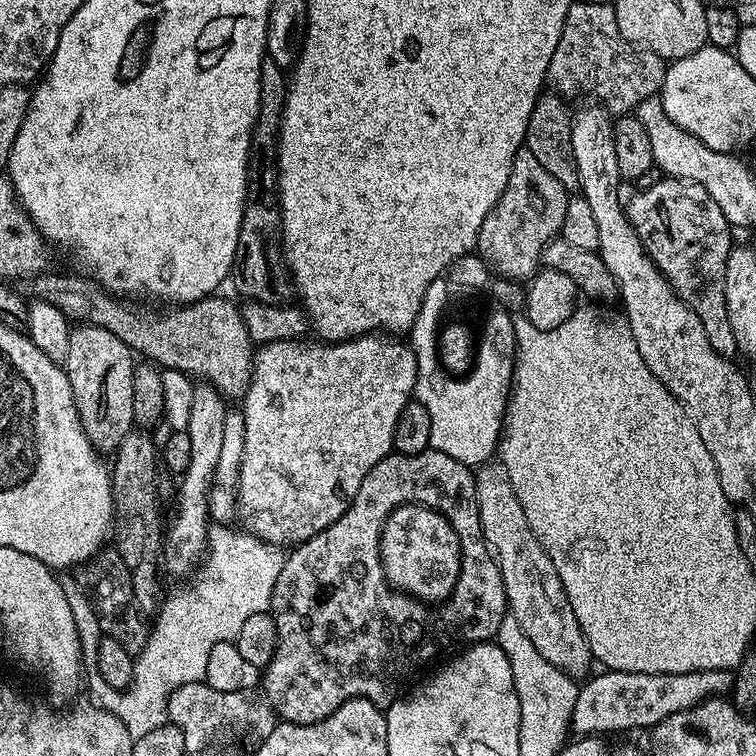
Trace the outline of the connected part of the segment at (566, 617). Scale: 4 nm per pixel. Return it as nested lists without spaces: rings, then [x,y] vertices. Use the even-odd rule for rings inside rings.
[[[485,462],[475,469],[476,497],[480,507],[480,521],[488,549],[495,557],[495,564],[500,567],[504,593],[508,599],[508,612],[518,618],[518,626],[526,630],[526,638],[534,642],[538,654],[550,662],[550,666],[558,666],[573,680],[580,682],[589,675],[588,667],[593,667],[592,651],[578,626],[578,618],[574,618],[574,610],[566,598],[566,590],[562,586],[558,572],[554,568],[552,559],[540,545],[540,540],[533,535],[531,526],[526,522],[526,514],[522,510],[522,502],[518,502],[518,494],[514,494],[514,486],[506,474],[503,464],[499,462]]]

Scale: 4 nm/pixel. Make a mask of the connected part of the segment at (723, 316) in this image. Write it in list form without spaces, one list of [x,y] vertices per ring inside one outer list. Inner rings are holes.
[[[673,178],[667,182],[669,184],[649,183],[648,196],[631,197],[635,204],[644,204],[644,200],[656,204],[659,200],[659,212],[644,212],[644,216],[640,216],[644,232],[648,232],[648,224],[656,228],[656,232],[652,232],[652,236],[656,236],[656,244],[652,244],[652,261],[664,273],[668,287],[696,312],[717,354],[735,357],[738,352],[736,339],[724,305],[726,258],[734,247],[730,225],[702,185]]]

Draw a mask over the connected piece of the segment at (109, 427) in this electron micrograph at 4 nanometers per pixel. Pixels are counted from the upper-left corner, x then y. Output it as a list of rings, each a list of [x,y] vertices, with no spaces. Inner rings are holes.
[[[87,322],[73,327],[70,334],[70,344],[66,358],[62,361],[68,374],[68,381],[74,394],[76,409],[80,415],[82,426],[90,438],[92,447],[97,450],[114,450],[122,442],[126,433],[134,428],[134,393],[132,369],[134,367],[134,353],[110,330],[102,330],[98,326]]]

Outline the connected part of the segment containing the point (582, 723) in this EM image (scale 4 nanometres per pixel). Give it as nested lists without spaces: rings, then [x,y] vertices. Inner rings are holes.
[[[719,668],[718,670],[690,671],[686,674],[642,674],[641,672],[624,672],[606,670],[602,674],[589,677],[578,689],[572,711],[571,729],[577,735],[618,734],[630,732],[634,728],[649,729],[655,724],[665,720],[670,714],[680,713],[689,708],[681,700],[683,692],[708,692],[711,696],[722,696],[731,691],[735,685],[735,675],[731,669]],[[626,698],[624,704],[620,704],[620,728],[618,727],[618,700]]]

